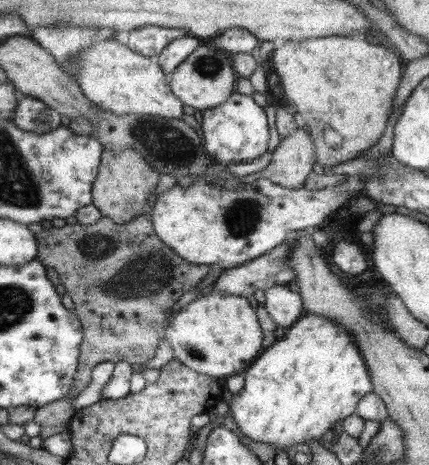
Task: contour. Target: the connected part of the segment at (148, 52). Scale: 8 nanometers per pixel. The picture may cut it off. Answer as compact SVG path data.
M150 25L130 31L127 46L146 57L157 56L170 42L186 35L185 29Z

